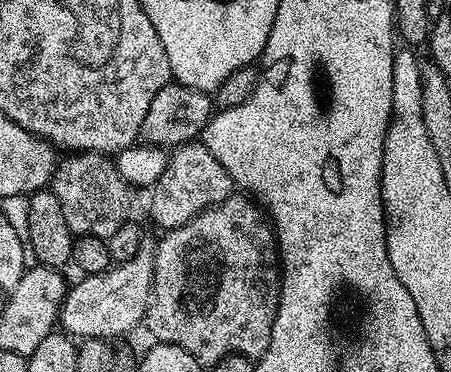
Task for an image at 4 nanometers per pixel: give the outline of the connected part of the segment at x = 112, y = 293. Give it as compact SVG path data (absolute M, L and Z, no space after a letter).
M142 245L139 253L135 257L131 257L131 261L114 266L112 269L105 271L104 274L90 275L88 277L81 277L74 287L70 286L65 293L65 300L61 302L61 313L59 316L59 323L70 336L76 337L78 340L84 341L86 339L104 339L106 341L113 341L116 335L125 335L132 329L136 323L140 324L145 318L145 310L149 308L149 296L153 293L153 251L148 246Z

